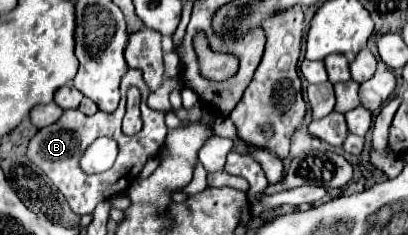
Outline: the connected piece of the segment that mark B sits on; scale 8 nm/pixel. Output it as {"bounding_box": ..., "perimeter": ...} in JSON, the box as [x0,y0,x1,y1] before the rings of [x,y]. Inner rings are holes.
{"bounding_box":[28,70,167,216],"perimeter":[[[130,70],[124,78],[122,78],[122,100],[120,106],[114,114],[106,114],[106,112],[96,112],[94,116],[84,116],[80,110],[66,110],[62,114],[62,118],[52,124],[46,126],[42,130],[36,132],[36,136],[30,140],[28,144],[28,158],[46,172],[46,176],[52,180],[52,184],[62,190],[62,194],[66,196],[70,208],[84,216],[84,214],[92,214],[92,210],[96,208],[96,204],[100,200],[110,198],[116,192],[126,190],[134,178],[140,174],[140,170],[144,168],[148,158],[154,158],[166,138],[165,117],[167,112],[150,110],[146,104],[148,98],[148,86],[142,80],[142,72],[140,70]],[[130,84],[142,84],[142,120],[144,120],[144,128],[142,132],[138,132],[136,136],[126,136],[122,132],[122,116],[124,116],[124,106],[126,106],[126,90],[130,88]],[[100,136],[112,136],[118,146],[120,146],[120,154],[114,162],[114,166],[98,176],[86,176],[80,168],[78,168],[78,160],[82,156],[82,152],[86,150],[88,144],[92,144],[92,140],[100,138]]]}

